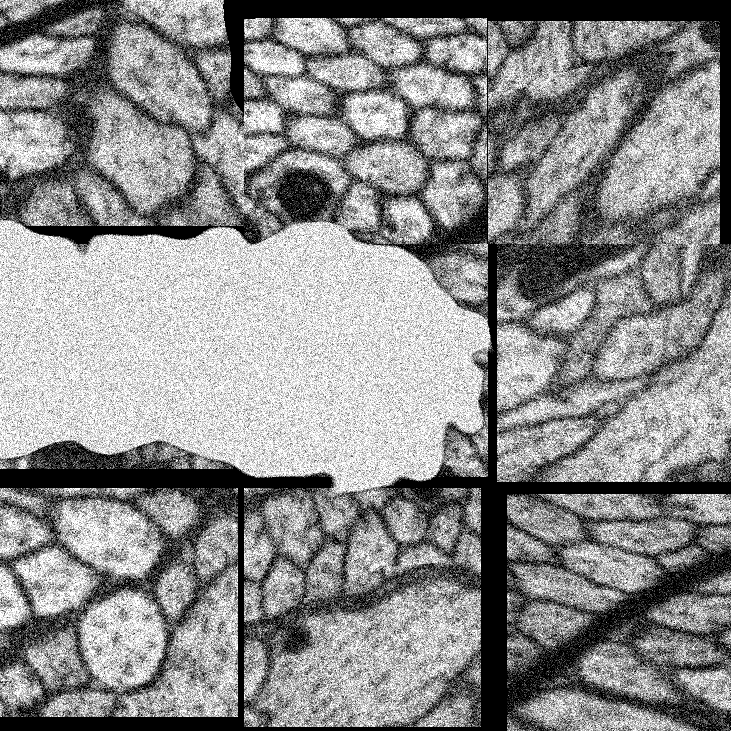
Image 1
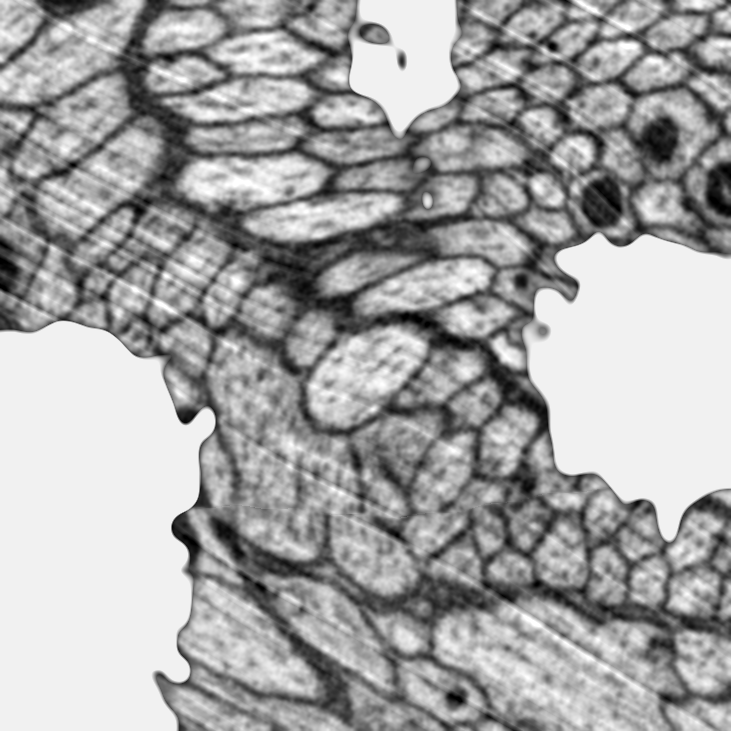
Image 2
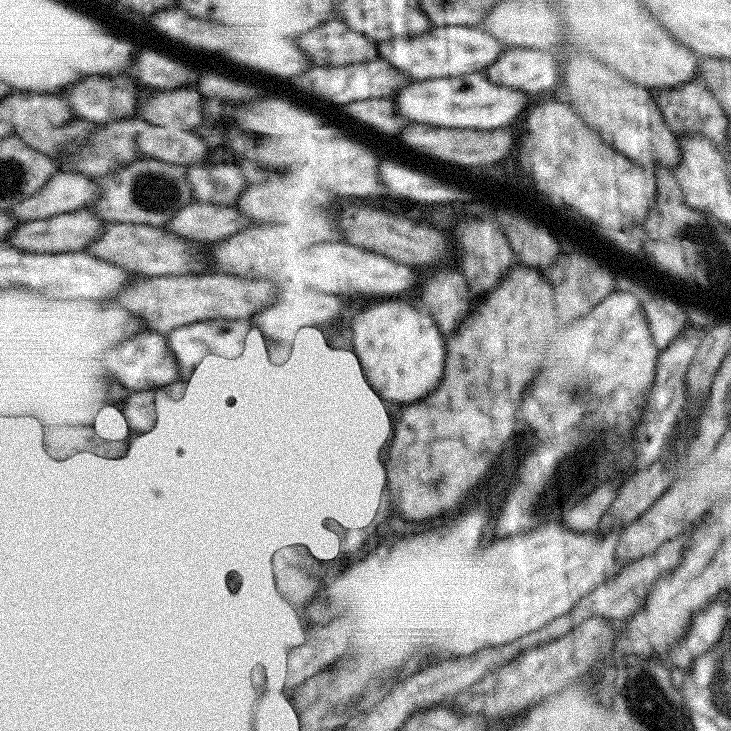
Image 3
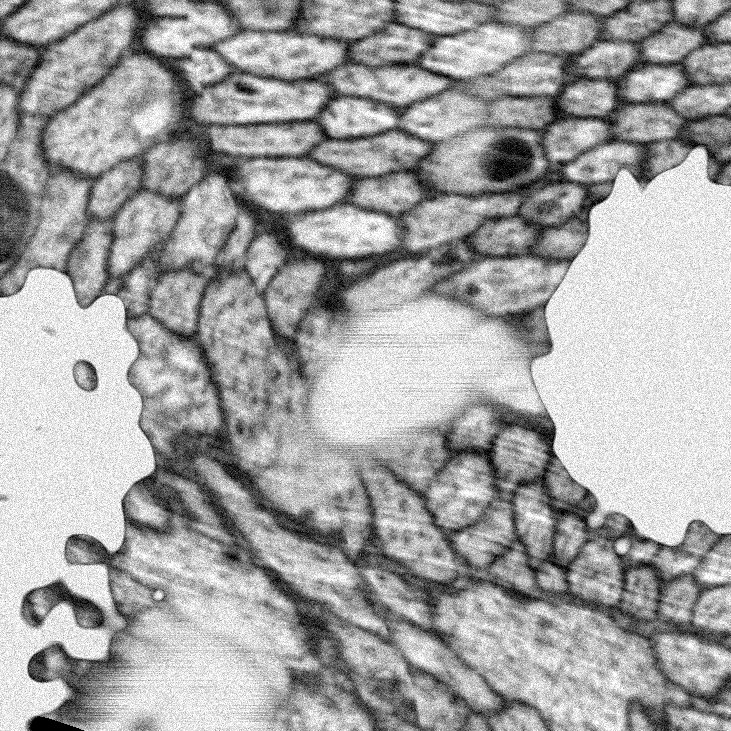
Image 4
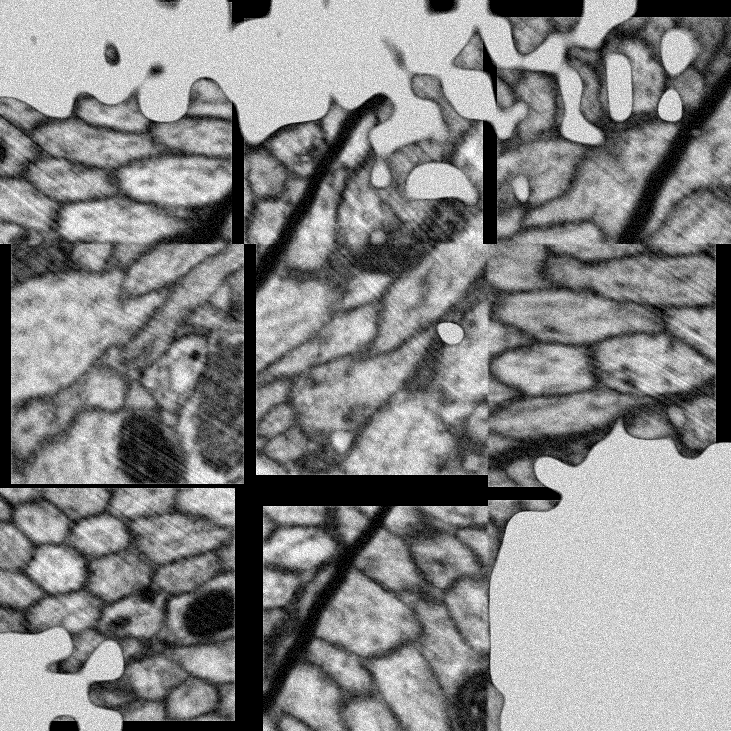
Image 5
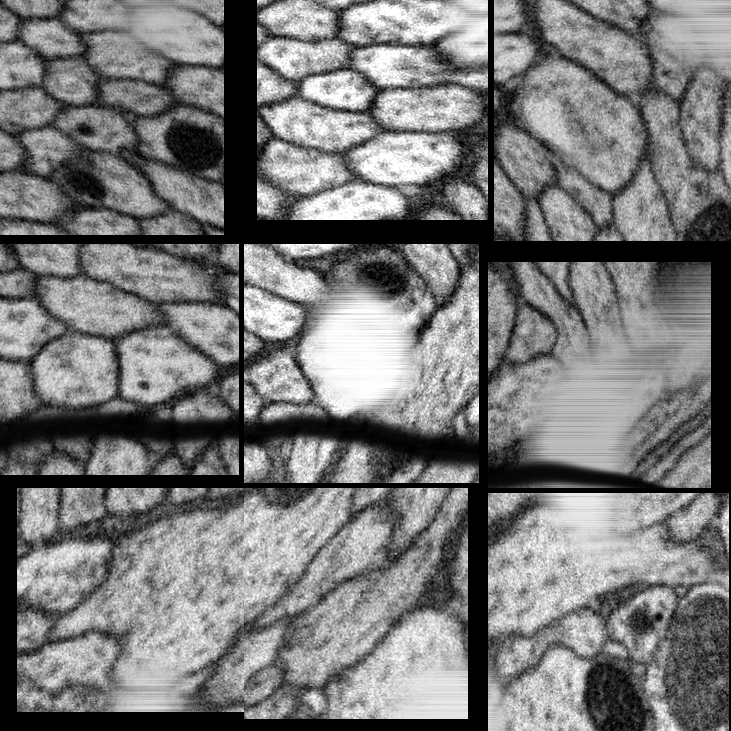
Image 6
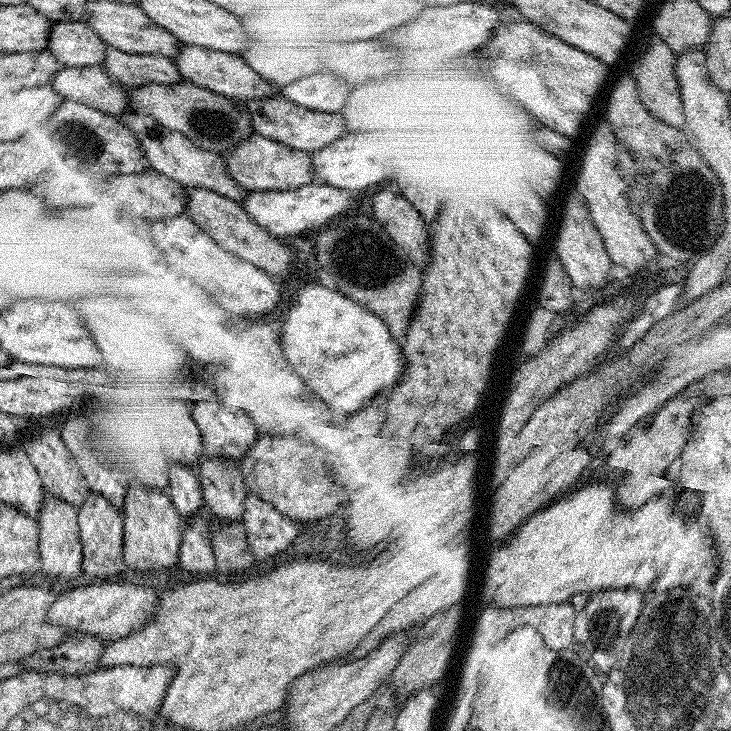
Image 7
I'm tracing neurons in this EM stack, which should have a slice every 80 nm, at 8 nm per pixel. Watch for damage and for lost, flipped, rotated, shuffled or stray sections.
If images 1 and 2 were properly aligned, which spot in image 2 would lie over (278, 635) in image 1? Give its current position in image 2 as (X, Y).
(673, 643)

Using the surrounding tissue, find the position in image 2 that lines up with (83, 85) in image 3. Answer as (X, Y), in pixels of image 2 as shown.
(636, 83)

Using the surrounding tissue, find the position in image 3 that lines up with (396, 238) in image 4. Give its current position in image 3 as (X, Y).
(359, 179)

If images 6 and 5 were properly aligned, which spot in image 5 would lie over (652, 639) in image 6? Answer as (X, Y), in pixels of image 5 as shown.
(180, 383)

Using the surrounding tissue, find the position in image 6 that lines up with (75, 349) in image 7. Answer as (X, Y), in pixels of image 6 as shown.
(85, 383)

